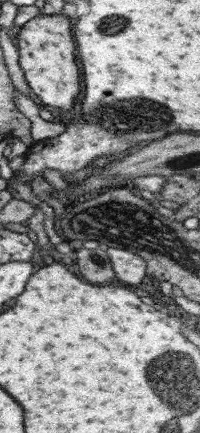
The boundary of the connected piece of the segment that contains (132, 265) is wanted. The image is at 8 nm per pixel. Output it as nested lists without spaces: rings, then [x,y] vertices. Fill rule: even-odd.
[[[107,248],[105,253],[111,262],[111,270],[117,280],[135,285],[142,282],[146,275],[145,262],[132,252],[118,248]]]

